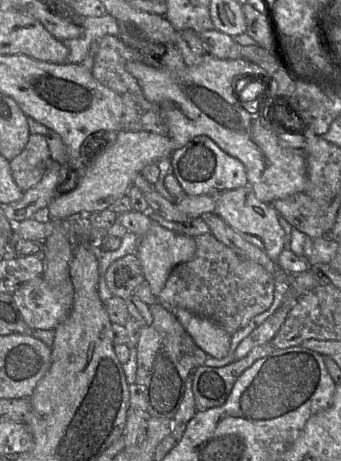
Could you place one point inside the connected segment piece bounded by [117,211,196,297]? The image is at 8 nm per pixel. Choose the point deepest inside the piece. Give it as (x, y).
(160, 250)

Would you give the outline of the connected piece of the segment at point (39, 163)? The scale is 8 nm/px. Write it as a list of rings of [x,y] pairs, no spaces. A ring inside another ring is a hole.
[[[30,133],[22,152],[9,161],[17,186],[23,192],[35,186],[48,168],[49,160],[50,153],[45,136]]]

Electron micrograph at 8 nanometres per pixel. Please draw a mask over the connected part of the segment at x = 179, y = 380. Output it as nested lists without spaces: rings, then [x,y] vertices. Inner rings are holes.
[[[155,303],[149,306],[152,317],[153,317],[153,322],[147,326],[143,327],[139,341],[137,345],[134,348],[130,349],[135,349],[136,350],[136,383],[141,387],[144,396],[146,398],[146,403],[147,403],[147,411],[148,411],[148,416],[149,417],[156,417],[156,418],[167,418],[167,419],[174,419],[176,413],[178,412],[181,402],[183,400],[184,392],[185,392],[185,382],[186,378],[192,368],[198,368],[202,365],[204,365],[208,355],[200,349],[194,340],[191,338],[191,336],[188,334],[188,332],[184,329],[184,327],[179,323],[179,321],[176,319],[176,317],[171,313],[171,311],[167,308],[165,308],[163,305],[160,303]]]

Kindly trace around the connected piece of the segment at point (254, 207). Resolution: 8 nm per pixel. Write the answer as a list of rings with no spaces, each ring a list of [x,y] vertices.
[[[249,185],[215,195],[215,214],[245,241],[261,249],[276,262],[285,247],[285,233],[279,224],[280,214],[272,207],[259,201]]]

